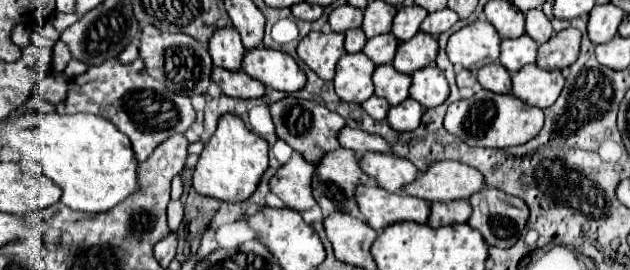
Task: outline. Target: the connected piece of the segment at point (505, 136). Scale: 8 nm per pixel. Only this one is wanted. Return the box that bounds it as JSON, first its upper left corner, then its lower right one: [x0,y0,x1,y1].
[444,88,544,148]

